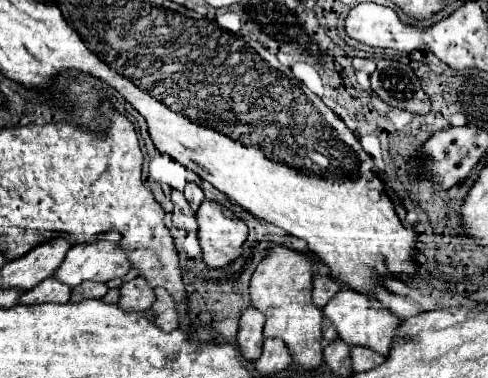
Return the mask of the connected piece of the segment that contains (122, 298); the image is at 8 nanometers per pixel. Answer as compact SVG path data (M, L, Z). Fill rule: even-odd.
M137 277L129 283L123 283L119 289L119 307L125 307L127 311L147 311L155 301L153 289L145 283L145 279Z

